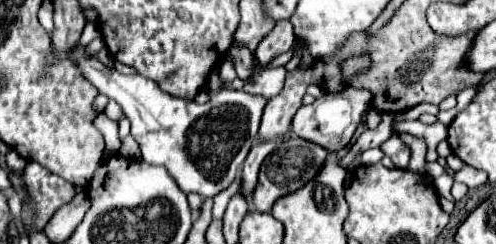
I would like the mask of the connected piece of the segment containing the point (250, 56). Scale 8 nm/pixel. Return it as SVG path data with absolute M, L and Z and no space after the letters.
M232 48L228 52L228 56L234 60L234 66L236 66L236 72L238 72L238 78L242 78L244 82L256 72L256 56L252 50L248 48Z

